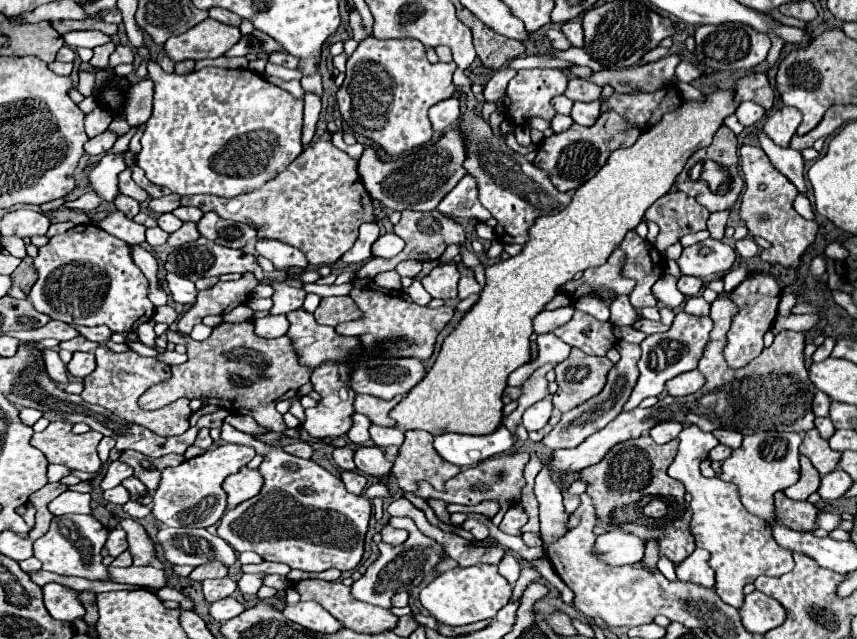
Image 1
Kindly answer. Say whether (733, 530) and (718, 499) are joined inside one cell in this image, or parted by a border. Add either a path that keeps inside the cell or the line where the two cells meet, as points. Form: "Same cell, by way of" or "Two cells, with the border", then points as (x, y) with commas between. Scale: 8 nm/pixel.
Same cell, by way of (733, 525)

